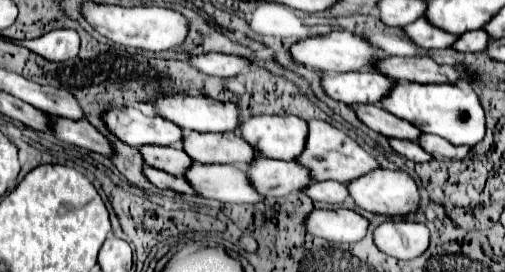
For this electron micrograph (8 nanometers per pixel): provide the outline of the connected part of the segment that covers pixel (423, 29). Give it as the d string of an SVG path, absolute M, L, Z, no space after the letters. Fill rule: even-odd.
M420 18L418 22L412 22L408 28L404 28L406 34L422 48L430 50L430 48L450 48L450 44L456 38L456 34L450 34L446 30L440 30L440 28L434 28L428 20Z

